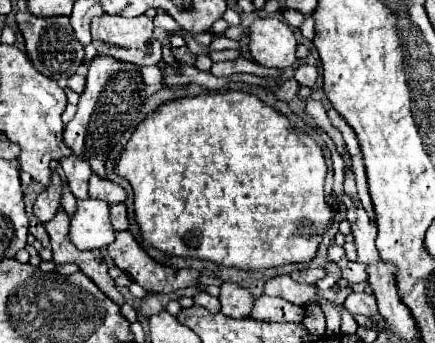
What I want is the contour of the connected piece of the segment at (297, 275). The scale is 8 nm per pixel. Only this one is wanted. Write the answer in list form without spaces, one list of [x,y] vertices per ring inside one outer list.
[[[317,267],[317,269],[305,269],[305,271],[295,271],[291,273],[291,277],[295,281],[305,281],[305,283],[317,283],[319,279],[323,279],[327,273],[323,267]]]

